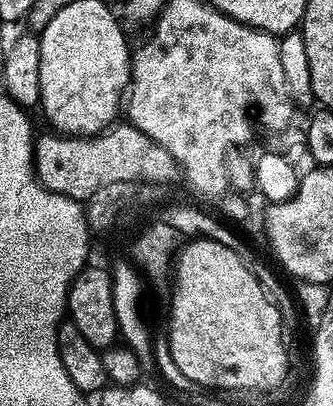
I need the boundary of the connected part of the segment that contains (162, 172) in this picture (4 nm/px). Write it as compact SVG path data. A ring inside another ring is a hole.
M131 123L113 124L95 137L73 137L61 135L55 131L47 131L35 138L32 150L32 159L36 171L36 178L40 184L50 191L61 193L67 197L73 197L75 201L84 203L95 193L111 190L113 187L124 187L127 181L153 181L153 186L162 187L167 181L178 177L176 160L158 143L154 143L142 131L138 131Z

